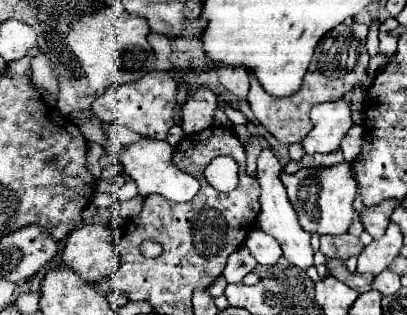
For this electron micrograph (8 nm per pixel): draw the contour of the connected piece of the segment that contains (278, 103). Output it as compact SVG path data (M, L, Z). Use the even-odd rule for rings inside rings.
M341 24L337 28L333 28L329 34L325 34L325 38L317 44L313 60L309 64L309 70L305 74L305 82L301 86L301 90L289 98L275 98L271 94L267 94L261 84L257 82L257 78L251 78L251 90L249 90L249 106L255 114L255 118L281 142L281 144L295 144L301 142L313 128L311 118L309 118L309 110L315 104L321 102L331 102L333 98L343 98L347 96L357 84L361 84L367 78L367 62L369 62L369 54L367 54L367 46L365 46L365 38L367 38L367 26L365 24Z

